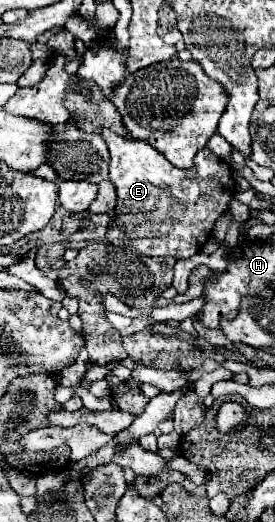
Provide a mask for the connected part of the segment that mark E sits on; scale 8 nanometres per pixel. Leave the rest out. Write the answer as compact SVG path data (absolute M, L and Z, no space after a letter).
M101 127L101 137L111 153L111 183L117 189L117 207L111 215L111 225L107 229L105 241L117 247L131 247L149 257L191 257L191 247L199 249L207 243L215 221L225 213L229 199L233 197L231 165L217 155L211 155L209 149L203 149L199 155L195 155L195 165L191 169L177 169L145 141L127 141L125 137L119 137L105 127Z

